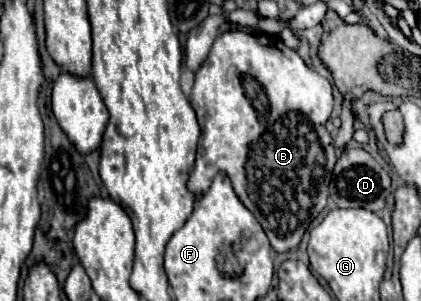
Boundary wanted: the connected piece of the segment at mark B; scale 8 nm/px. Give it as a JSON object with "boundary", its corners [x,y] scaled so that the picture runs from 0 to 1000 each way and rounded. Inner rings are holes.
{"boundary":[[[539,103],[511,130],[492,196],[463,243],[454,349],[477,422],[468,528],[449,588],[454,641],[492,635],[511,575],[534,568],[563,654],[625,748],[644,821],[663,841],[705,827],[734,741],[777,681],[777,621],[800,535],[791,462],[772,422],[791,362],[786,276],[734,229],[705,169],[672,150],[658,116]]]}

